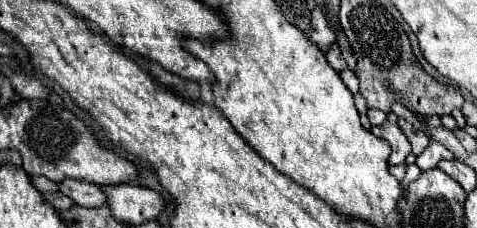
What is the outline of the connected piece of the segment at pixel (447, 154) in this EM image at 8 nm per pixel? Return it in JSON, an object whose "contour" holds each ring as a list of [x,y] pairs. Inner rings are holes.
{"contour":[[[431,141],[429,147],[427,147],[421,155],[417,155],[417,167],[423,169],[423,171],[427,171],[427,169],[431,169],[431,167],[437,167],[437,163],[439,163],[441,159],[453,159],[453,157],[455,157],[455,155],[453,155],[447,147],[443,147],[443,145],[437,143],[437,141]]]}

